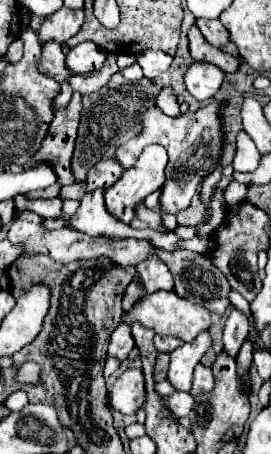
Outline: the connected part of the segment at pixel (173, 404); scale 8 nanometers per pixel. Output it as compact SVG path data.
M174 392L174 394L170 394L170 396L166 396L166 400L168 400L168 406L172 408L172 412L176 414L176 416L188 416L190 412L192 412L192 408L194 408L194 398L188 394L188 392Z

